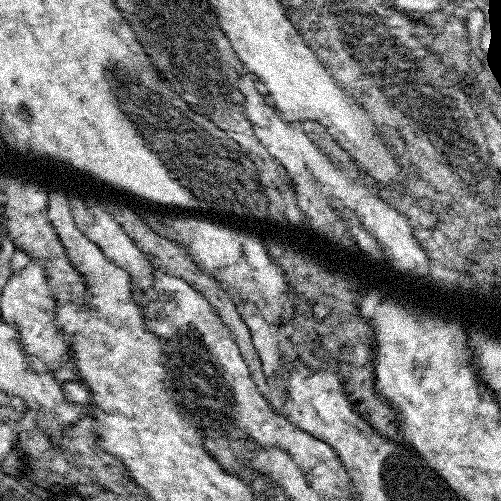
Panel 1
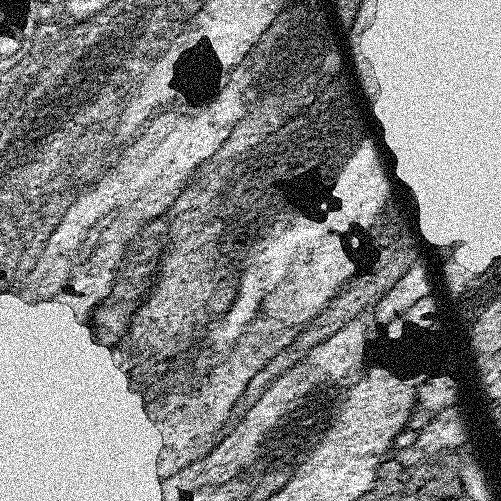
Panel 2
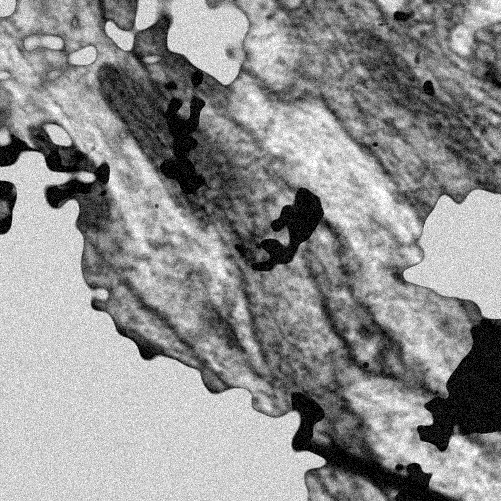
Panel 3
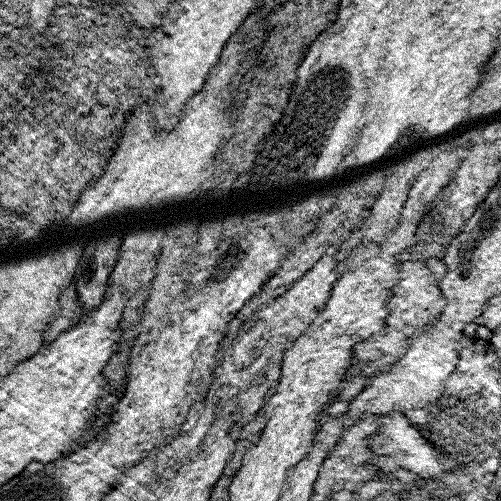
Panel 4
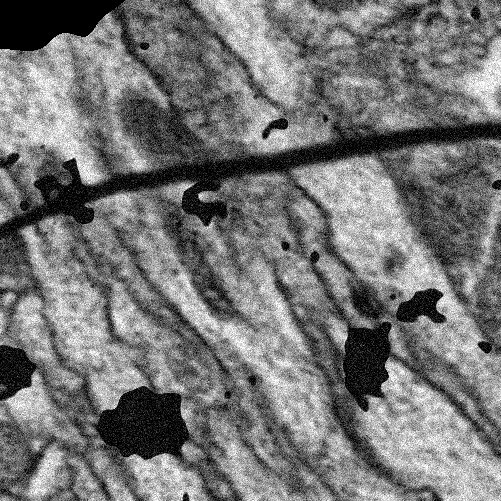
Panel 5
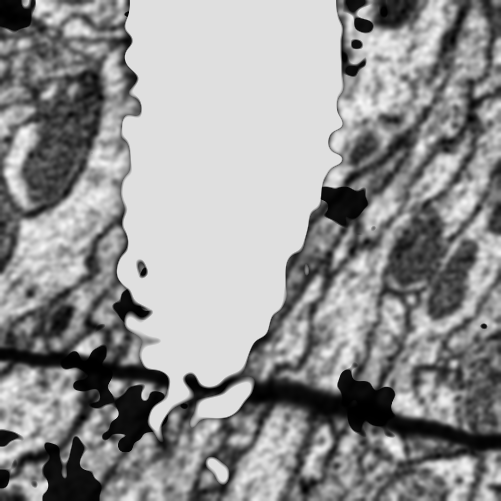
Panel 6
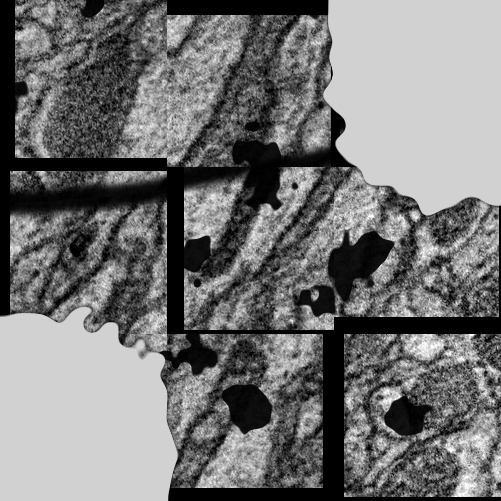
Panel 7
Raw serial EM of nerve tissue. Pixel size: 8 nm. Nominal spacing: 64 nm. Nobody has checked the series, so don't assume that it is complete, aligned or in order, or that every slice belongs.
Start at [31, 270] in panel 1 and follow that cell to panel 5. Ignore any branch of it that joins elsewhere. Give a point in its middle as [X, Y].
[27, 324]

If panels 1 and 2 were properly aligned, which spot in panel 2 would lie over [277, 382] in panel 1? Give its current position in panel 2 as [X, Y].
[207, 427]

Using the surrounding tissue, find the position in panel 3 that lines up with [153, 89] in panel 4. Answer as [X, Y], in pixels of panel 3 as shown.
[287, 61]

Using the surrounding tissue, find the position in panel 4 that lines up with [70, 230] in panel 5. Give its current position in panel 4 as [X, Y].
[377, 201]

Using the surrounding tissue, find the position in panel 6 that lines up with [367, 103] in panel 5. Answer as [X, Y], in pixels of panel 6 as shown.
[51, 93]

